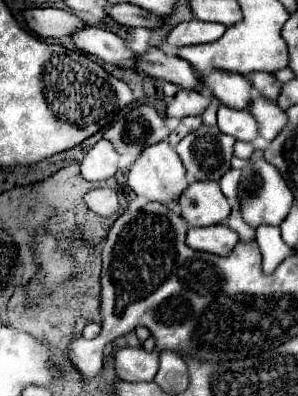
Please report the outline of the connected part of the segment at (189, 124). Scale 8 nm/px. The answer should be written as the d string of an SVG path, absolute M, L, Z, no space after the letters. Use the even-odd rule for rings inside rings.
M189 115L189 117L183 117L183 119L179 121L179 125L173 129L173 133L169 135L169 143L175 147L185 135L193 133L199 125L201 125L201 115Z

